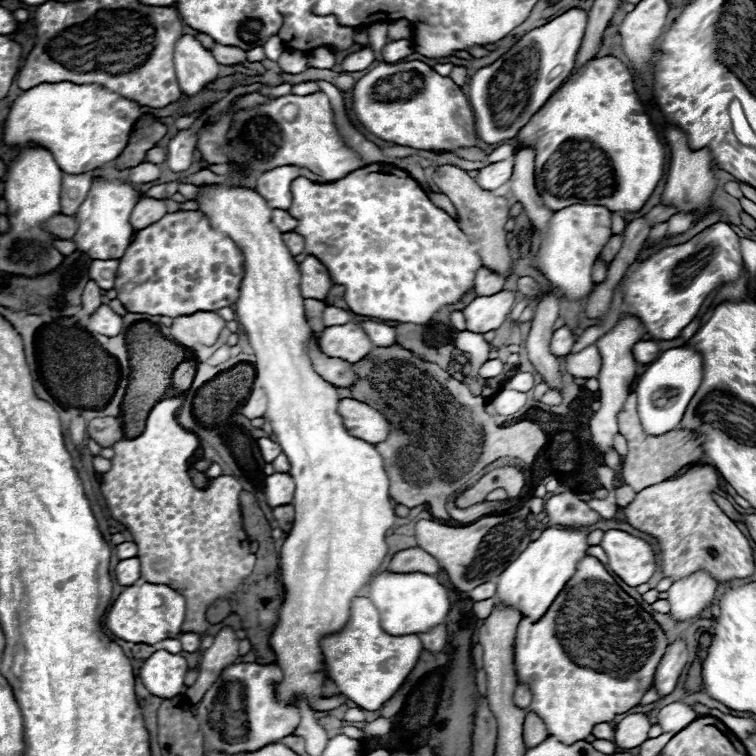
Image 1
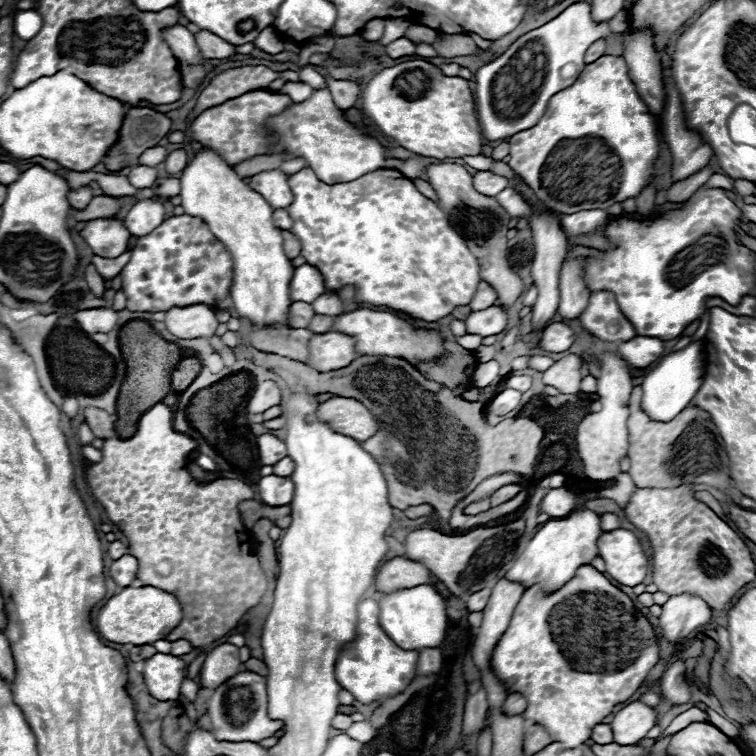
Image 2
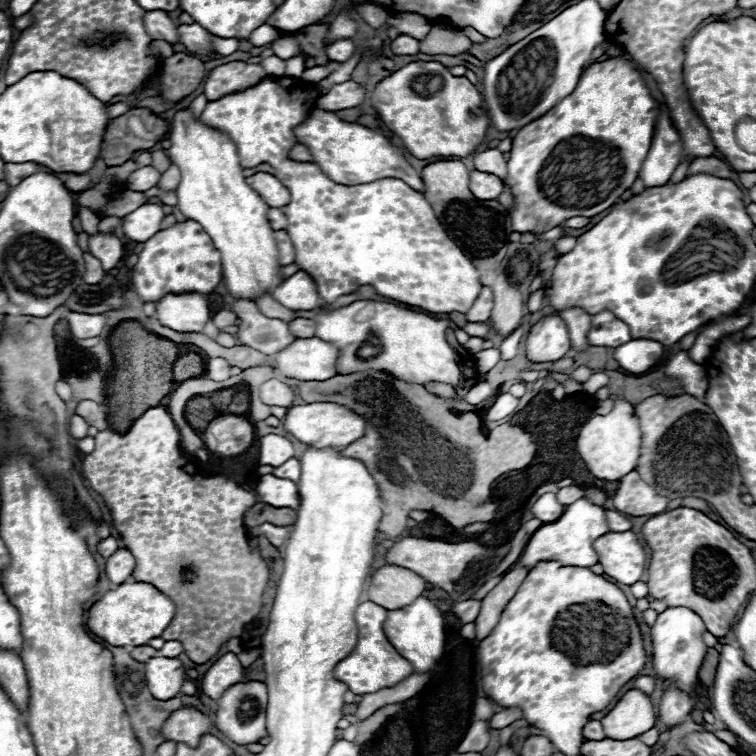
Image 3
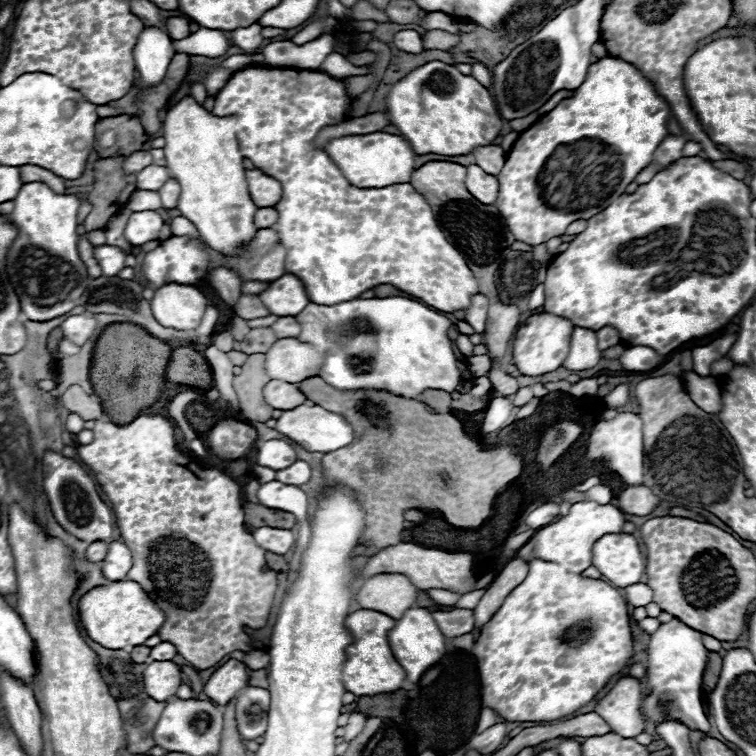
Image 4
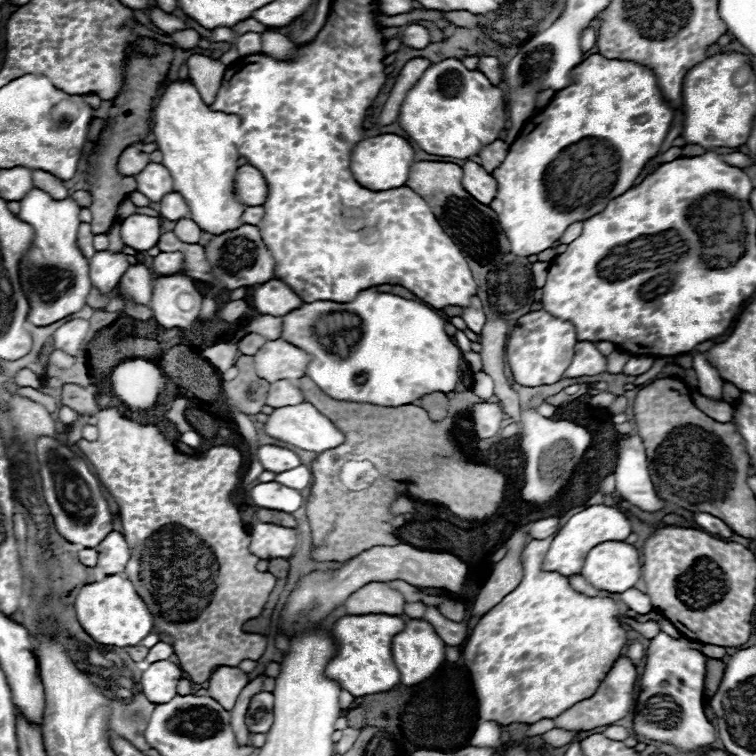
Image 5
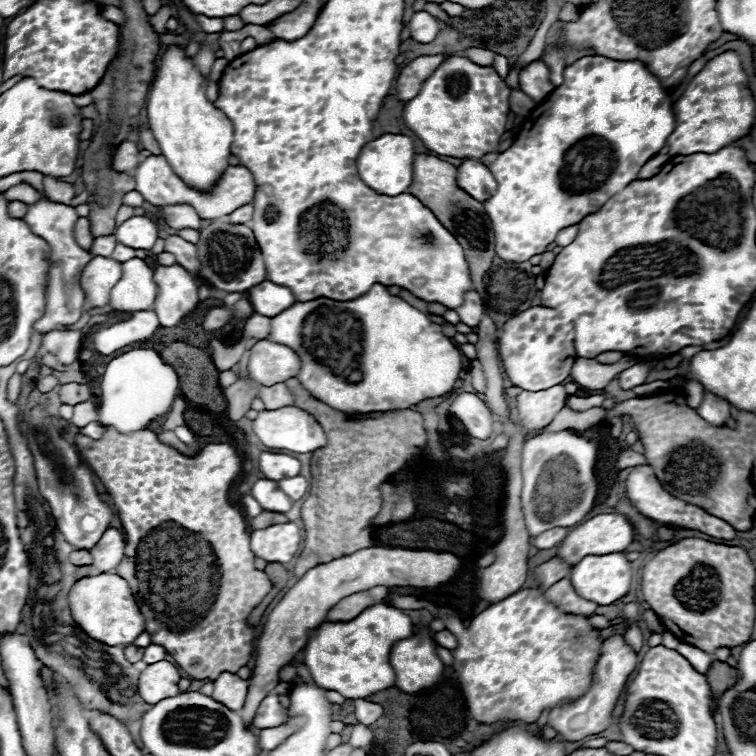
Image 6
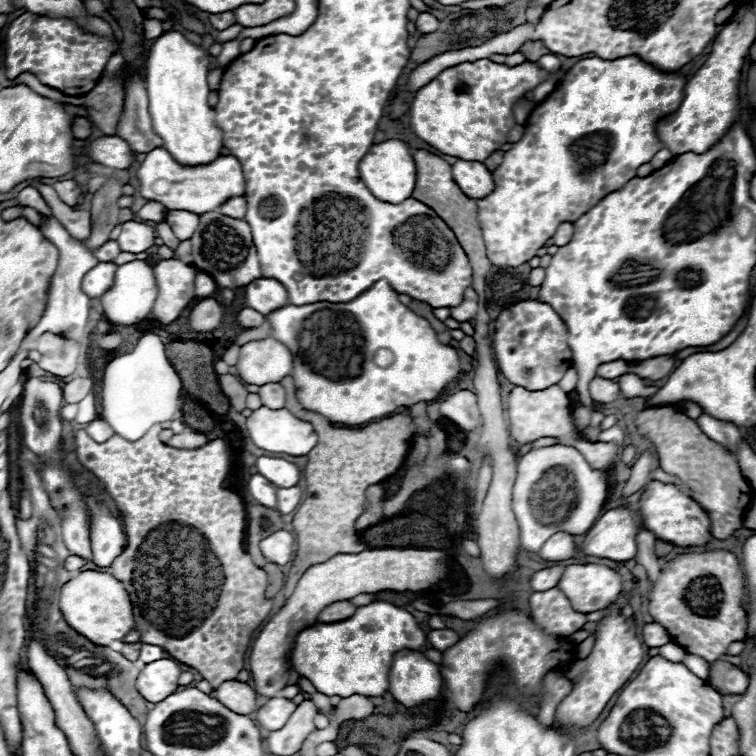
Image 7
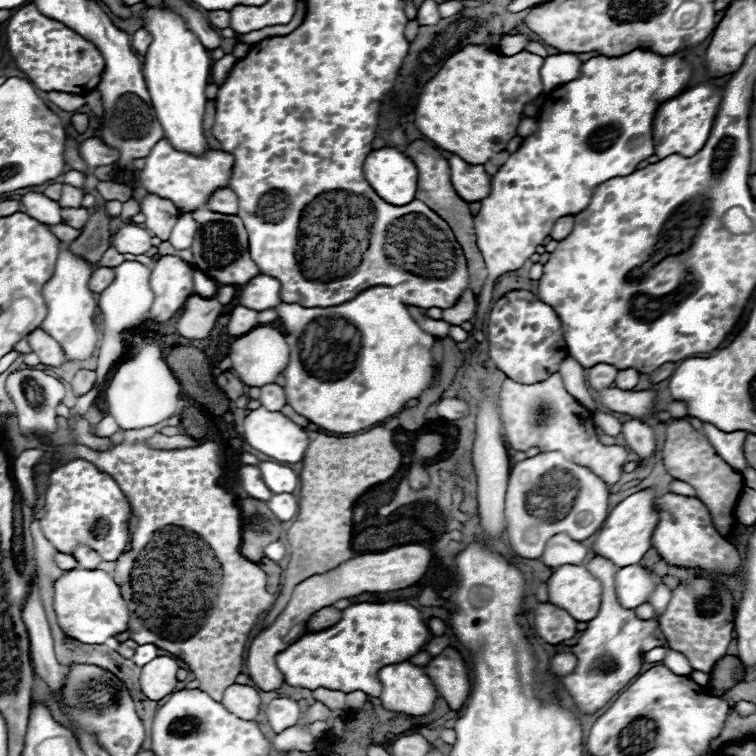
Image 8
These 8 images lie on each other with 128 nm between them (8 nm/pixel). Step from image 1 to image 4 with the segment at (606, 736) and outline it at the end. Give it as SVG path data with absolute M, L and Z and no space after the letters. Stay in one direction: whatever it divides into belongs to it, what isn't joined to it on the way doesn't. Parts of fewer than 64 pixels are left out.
M582 714L566 722L558 722L552 726L540 726L538 730L532 730L530 738L540 738L540 740L552 740L556 736L602 736L610 732L610 726L596 714Z

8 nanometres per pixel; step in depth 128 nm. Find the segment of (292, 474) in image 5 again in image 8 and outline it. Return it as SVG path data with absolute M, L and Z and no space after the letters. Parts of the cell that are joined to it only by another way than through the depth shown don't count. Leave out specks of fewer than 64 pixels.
M290 492L274 494L266 504L274 512L274 516L278 516L278 520L282 520L282 522L290 520L298 512L298 498Z

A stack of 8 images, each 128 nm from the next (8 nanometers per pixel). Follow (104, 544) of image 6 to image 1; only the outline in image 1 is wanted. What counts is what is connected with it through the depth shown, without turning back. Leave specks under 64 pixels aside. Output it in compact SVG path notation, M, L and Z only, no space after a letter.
M128 558L128 560L120 560L114 568L116 580L122 586L132 586L138 578L140 578L140 560L138 558Z

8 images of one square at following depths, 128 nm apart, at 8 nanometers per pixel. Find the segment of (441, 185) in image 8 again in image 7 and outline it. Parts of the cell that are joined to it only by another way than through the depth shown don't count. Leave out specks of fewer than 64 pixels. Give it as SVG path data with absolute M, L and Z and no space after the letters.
M416 150L412 156L414 156L414 162L416 162L416 186L414 186L412 198L430 206L452 228L452 232L456 234L458 242L462 244L464 252L470 258L470 266L474 268L472 284L486 284L486 274L490 270L490 260L486 256L486 246L484 246L484 240L482 240L476 200L468 198L456 186L456 182L452 180L452 166L446 160L442 160L436 154L430 154L426 150Z

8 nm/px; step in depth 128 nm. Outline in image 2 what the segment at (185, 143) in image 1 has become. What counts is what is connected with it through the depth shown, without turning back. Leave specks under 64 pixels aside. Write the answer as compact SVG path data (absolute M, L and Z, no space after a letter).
M180 148L180 150L170 152L164 164L166 164L166 172L168 172L168 174L182 172L182 170L186 168L186 164L188 164L188 154L186 154L186 150L184 150L184 148Z

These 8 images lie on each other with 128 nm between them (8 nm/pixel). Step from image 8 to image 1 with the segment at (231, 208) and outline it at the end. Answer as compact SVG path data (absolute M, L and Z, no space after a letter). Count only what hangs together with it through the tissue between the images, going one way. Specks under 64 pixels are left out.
M274 210L272 212L272 224L280 230L280 232L292 232L298 226L298 220L292 218L286 210Z

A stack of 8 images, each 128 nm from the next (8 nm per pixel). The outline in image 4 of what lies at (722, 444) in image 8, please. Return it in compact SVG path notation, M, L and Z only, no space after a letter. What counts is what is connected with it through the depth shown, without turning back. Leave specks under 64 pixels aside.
M726 334L722 338L716 338L709 344L696 346L692 350L692 360L694 360L694 370L700 374L700 376L710 376L710 366L714 360L718 360L722 354L726 354L730 350L730 346L734 344L736 340L736 334Z

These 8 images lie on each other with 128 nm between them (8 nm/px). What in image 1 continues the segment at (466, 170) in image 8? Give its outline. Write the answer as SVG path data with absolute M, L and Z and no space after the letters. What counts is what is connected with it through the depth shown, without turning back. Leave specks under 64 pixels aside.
M506 158L506 160L500 160L500 162L494 162L494 164L488 164L484 166L482 170L478 170L478 184L486 190L496 190L500 188L504 182L508 182L508 178L512 176L512 170L514 170L514 160L512 158Z

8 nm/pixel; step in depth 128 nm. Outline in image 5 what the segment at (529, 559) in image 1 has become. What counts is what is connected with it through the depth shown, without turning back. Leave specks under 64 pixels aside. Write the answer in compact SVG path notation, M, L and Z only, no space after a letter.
M604 504L588 506L582 512L570 516L568 522L558 530L558 534L554 536L546 556L542 560L542 568L562 572L564 576L580 574L580 570L584 566L584 558L590 552L590 548L594 548L594 544L600 544L606 540L626 540L630 532L632 532L632 528L630 528L626 514L622 514L614 506L604 506Z

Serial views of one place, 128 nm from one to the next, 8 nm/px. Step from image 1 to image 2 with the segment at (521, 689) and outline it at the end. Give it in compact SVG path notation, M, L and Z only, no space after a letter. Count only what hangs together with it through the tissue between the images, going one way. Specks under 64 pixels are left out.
M514 692L506 698L506 704L504 704L504 712L508 716L512 714L522 714L526 710L526 698L520 694L520 692Z

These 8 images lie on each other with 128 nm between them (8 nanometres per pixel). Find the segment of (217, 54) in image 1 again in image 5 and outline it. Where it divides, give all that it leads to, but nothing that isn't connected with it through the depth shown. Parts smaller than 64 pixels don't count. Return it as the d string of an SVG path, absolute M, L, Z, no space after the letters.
M152 8L150 10L150 20L166 34L178 32L178 30L186 30L186 22L174 14L166 14L160 8Z

